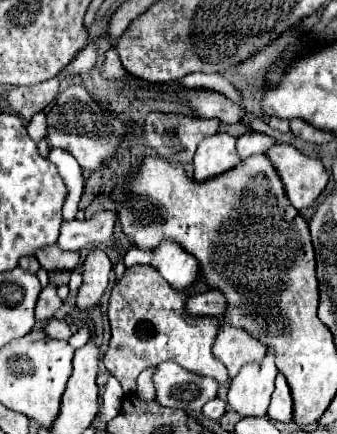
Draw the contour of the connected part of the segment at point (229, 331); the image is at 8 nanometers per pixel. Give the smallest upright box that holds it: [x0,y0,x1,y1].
[213,326,267,378]

